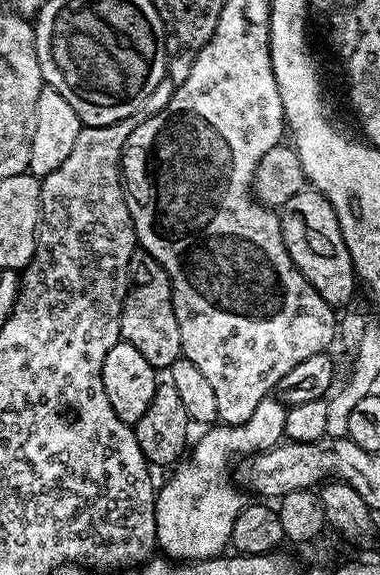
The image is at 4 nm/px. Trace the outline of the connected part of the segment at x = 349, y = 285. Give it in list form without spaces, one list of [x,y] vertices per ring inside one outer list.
[[[304,189],[285,201],[279,211],[279,220],[285,249],[289,249],[293,265],[297,265],[309,285],[325,297],[330,307],[343,309],[357,295],[357,276],[349,249],[345,249],[345,237],[341,237],[341,225],[337,221],[337,213],[333,213],[333,205],[320,191]]]

